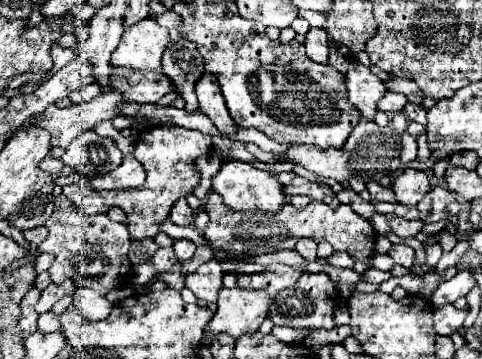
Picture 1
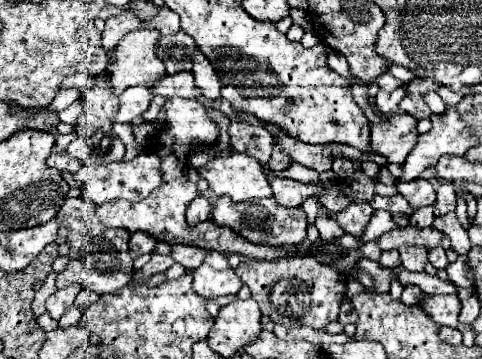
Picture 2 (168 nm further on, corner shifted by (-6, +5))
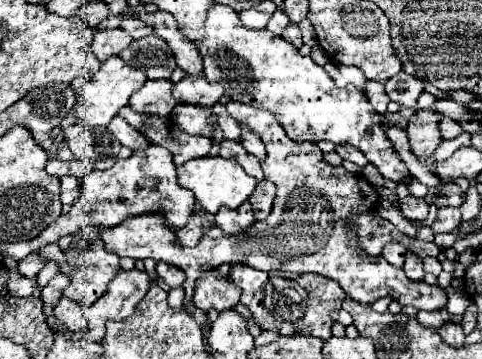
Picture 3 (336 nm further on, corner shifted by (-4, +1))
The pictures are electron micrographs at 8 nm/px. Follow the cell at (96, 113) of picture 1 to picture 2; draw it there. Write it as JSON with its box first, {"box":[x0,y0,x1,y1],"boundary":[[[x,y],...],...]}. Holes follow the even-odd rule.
{"box":[116,84,154,122],"boundary":[[[142,84],[142,86],[136,86],[136,88],[128,88],[122,96],[120,96],[120,110],[116,114],[116,122],[132,122],[134,118],[142,116],[154,94],[150,92],[154,84]]]}

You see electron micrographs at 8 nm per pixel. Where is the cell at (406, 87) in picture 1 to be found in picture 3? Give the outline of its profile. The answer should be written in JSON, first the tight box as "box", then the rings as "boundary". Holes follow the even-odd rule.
{"box":[440,116,462,138],"boundary":[[[444,116],[442,118],[442,124],[440,124],[440,132],[442,132],[444,138],[456,138],[462,132],[462,126],[458,122],[454,122],[452,118]]]}

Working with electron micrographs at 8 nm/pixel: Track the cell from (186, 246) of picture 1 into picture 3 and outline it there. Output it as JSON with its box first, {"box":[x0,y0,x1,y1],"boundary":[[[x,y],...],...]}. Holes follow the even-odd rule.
{"box":[156,264,186,288],"boundary":[[[156,264],[156,272],[170,288],[182,286],[186,280],[186,272],[182,272],[182,268],[174,268],[172,264]]]}

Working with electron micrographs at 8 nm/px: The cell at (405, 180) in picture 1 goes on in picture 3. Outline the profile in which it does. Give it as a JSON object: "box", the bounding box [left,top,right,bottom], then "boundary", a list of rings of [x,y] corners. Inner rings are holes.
{"box":[396,184,430,220],"boundary":[[[398,184],[396,188],[396,194],[398,194],[398,202],[402,206],[402,214],[408,218],[408,220],[426,220],[428,216],[428,210],[430,210],[430,204],[424,200],[424,198],[414,198],[408,194],[406,190],[406,184]]]}

